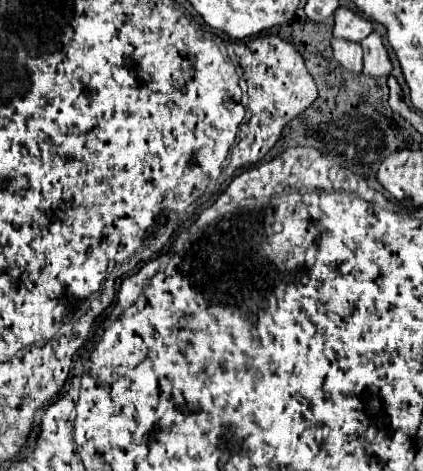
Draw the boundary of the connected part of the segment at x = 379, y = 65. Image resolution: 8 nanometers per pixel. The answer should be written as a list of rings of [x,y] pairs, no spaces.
[[[378,32],[368,34],[362,42],[364,48],[364,74],[366,76],[390,76],[392,72],[392,62],[388,58],[388,52],[382,44],[382,36]]]

